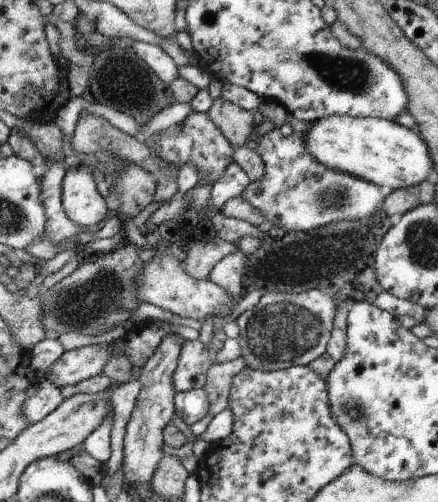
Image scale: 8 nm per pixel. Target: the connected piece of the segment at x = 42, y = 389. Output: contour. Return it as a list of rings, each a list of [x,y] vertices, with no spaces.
[[[42,378],[40,382],[35,382],[35,386],[28,388],[22,411],[30,424],[34,424],[51,414],[64,400],[60,388]]]

